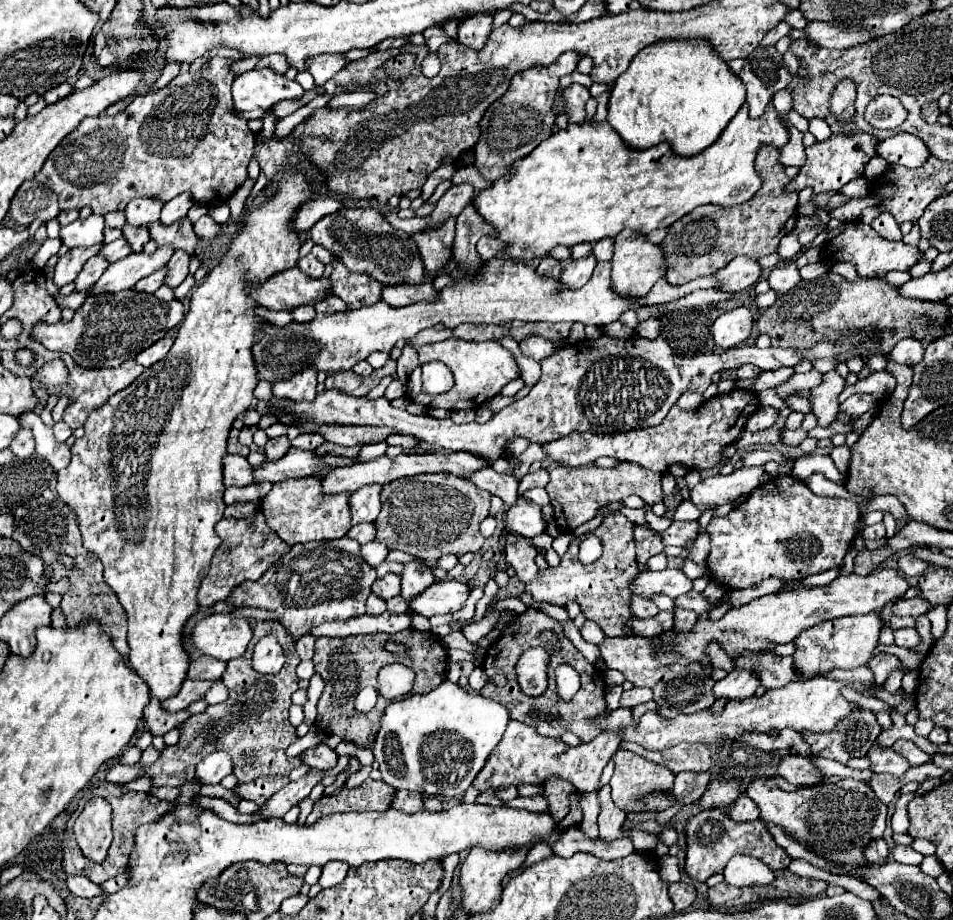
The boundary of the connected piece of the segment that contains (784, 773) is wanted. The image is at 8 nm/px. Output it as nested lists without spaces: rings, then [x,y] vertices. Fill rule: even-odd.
[[[787,755],[777,763],[777,771],[781,777],[785,777],[791,785],[817,785],[823,783],[825,775],[821,769],[813,765],[811,759],[801,755]]]

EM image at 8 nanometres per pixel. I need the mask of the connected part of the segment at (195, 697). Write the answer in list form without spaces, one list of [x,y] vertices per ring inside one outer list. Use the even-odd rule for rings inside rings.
[[[185,679],[181,691],[175,697],[171,697],[169,701],[163,701],[163,709],[167,709],[167,711],[187,709],[191,703],[203,699],[211,685],[213,685],[213,681],[193,681],[193,679]]]

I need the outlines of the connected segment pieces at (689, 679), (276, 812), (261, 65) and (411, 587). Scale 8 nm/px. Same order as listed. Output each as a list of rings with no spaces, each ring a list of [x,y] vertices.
[[[639,635],[633,637],[605,637],[599,645],[601,657],[609,669],[621,671],[627,681],[635,687],[649,687],[655,693],[657,713],[665,715],[665,719],[673,719],[677,715],[691,715],[693,711],[709,709],[715,703],[713,695],[713,677],[711,667],[701,663],[689,663],[685,659],[677,659],[673,665],[665,667],[655,657],[655,643],[643,639]]]
[[[311,769],[305,777],[301,777],[299,781],[291,781],[287,787],[283,787],[281,791],[277,791],[265,807],[261,807],[261,811],[257,815],[261,815],[263,819],[281,819],[293,805],[297,805],[301,799],[305,799],[311,789],[321,783],[321,779],[325,777],[325,771],[315,771]]]
[[[277,53],[261,57],[261,59],[259,59],[259,63],[255,65],[255,69],[265,69],[265,67],[269,67],[269,69],[273,69],[273,71],[281,73],[281,75],[285,75],[285,73],[287,73],[287,69],[289,69],[285,55],[277,55]]]
[[[409,561],[403,567],[405,569],[401,573],[401,597],[405,601],[411,601],[425,587],[435,583],[435,575],[433,575],[433,571],[425,563],[421,563],[421,561]]]

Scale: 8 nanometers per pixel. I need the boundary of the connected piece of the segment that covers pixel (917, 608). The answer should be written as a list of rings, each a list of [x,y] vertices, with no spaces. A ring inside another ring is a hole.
[[[915,595],[913,599],[903,599],[893,605],[893,615],[919,617],[919,615],[927,615],[929,611],[931,611],[931,605],[921,595]]]

